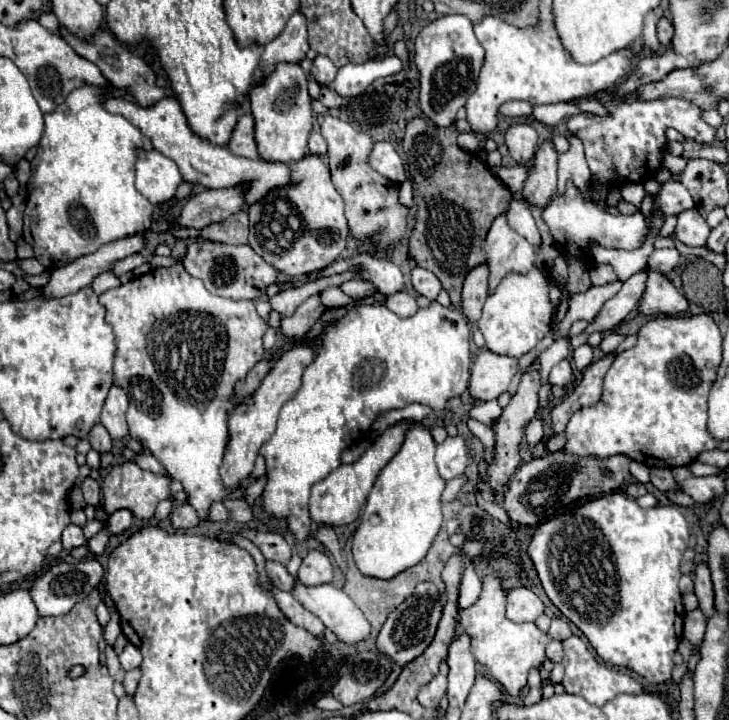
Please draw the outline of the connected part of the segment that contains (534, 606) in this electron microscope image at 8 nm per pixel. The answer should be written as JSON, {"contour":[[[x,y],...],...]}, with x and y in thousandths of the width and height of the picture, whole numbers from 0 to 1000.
{"contour":[[[708,815],[697,821],[694,829],[694,857],[705,865],[735,863],[746,851],[743,835],[722,815]]]}

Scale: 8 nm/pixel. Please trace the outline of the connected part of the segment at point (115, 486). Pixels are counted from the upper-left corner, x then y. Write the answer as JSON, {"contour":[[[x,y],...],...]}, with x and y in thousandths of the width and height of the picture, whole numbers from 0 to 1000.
{"contour":[[[187,643],[159,646],[143,663],[143,671],[140,671],[143,707],[145,707],[148,715],[156,713],[156,710],[162,710],[162,707],[176,707],[176,710],[181,710],[181,715],[187,721],[209,721],[214,701],[222,693],[230,693],[233,690],[233,679],[230,676],[233,676],[233,665],[230,663],[222,663],[222,660],[209,657],[209,654],[192,651]]]}

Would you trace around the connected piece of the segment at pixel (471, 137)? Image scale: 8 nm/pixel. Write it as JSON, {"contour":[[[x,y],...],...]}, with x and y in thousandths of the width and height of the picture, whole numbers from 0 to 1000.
{"contour":[[[631,185],[628,199],[631,199],[631,204],[636,204],[636,210],[645,210],[645,213],[657,210],[658,199],[652,185]]]}

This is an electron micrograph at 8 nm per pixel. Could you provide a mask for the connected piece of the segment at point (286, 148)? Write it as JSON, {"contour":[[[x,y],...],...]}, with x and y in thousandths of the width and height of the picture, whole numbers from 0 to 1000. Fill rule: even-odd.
{"contour":[[[390,88],[390,93],[379,93],[379,104],[368,104],[368,115],[362,121],[348,121],[343,126],[343,157],[348,163],[348,190],[357,221],[373,226],[398,226],[412,224],[422,210],[422,188],[428,182],[428,149],[422,132],[422,107],[414,93],[401,93],[401,88]],[[384,138],[403,138],[392,149],[381,149]]]}

